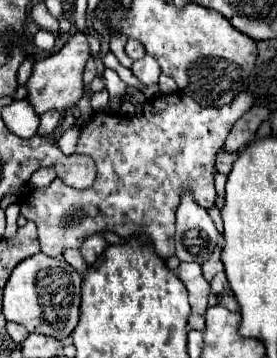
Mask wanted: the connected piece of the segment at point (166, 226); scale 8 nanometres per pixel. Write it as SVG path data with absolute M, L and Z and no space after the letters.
M244 91L240 93L232 105L224 107L202 107L192 97L170 93L160 95L154 99L148 99L142 107L140 117L122 117L116 113L96 113L86 127L80 131L76 153L90 155L96 161L96 181L90 189L72 189L70 185L64 185L64 181L54 179L48 187L32 189L28 199L22 203L22 215L28 221L34 221L38 227L38 241L40 251L48 257L60 257L64 249L80 249L84 239L90 235L112 231L120 235L122 239L130 237L142 237L150 239L148 245L154 247L154 251L166 259L174 255L174 223L176 223L176 209L180 205L180 195L184 189L188 189L194 197L194 201L202 207L212 207L216 199L214 189L214 159L218 149L224 145L232 125L254 105L254 95Z

